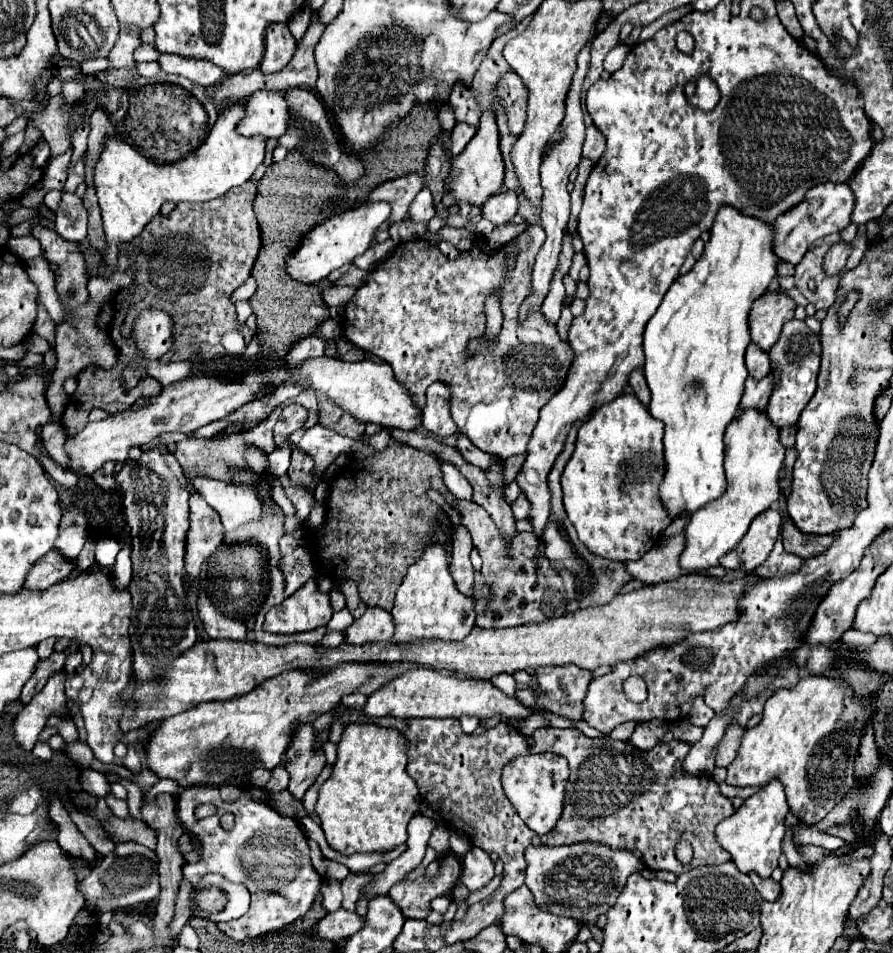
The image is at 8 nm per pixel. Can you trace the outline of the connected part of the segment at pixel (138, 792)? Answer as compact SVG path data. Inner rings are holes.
M119 777L118 782L122 784L128 792L126 801L129 812L132 816L135 816L135 818L143 820L143 817L140 813L142 789L137 784L135 784L127 778Z

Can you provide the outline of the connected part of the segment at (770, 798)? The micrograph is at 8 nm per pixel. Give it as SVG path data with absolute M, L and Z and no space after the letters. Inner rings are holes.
M773 778L763 788L759 788L759 792L749 796L743 802L743 806L735 810L733 816L719 822L715 830L717 842L731 854L731 860L741 872L757 872L759 876L767 878L777 868L781 856L781 842L785 836L785 816L789 812L791 810L783 792L783 784L777 782L777 778Z

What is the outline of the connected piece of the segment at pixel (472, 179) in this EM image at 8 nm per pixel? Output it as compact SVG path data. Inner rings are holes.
M485 112L481 116L481 122L477 126L477 134L473 140L467 144L467 148L451 160L451 170L449 170L449 184L447 184L447 194L457 202L469 202L473 206L485 204L493 194L499 192L503 186L503 160L499 152L499 142L497 142L497 124L493 112Z

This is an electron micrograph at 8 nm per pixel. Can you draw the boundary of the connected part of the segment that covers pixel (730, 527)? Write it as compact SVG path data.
M747 410L733 420L725 432L725 464L727 464L727 492L691 514L685 528L685 550L679 558L681 570L707 572L719 566L721 558L737 548L757 514L767 510L779 498L779 470L783 466L785 448L779 442L777 426L757 410Z

